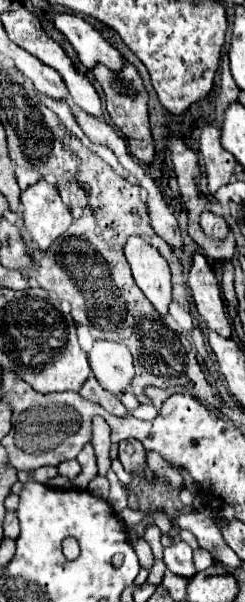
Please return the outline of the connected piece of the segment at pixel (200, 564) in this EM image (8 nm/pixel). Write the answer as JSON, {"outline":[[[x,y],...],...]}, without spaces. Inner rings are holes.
{"outline":[[[196,550],[194,552],[194,568],[196,568],[196,572],[200,572],[200,570],[206,570],[208,566],[212,566],[214,564],[214,560],[210,558],[210,554],[206,552],[206,550]]]}

